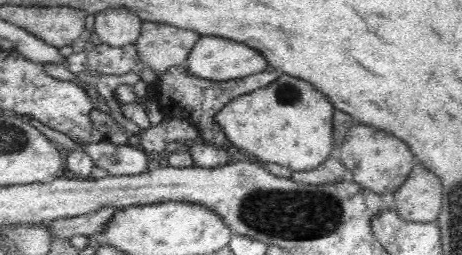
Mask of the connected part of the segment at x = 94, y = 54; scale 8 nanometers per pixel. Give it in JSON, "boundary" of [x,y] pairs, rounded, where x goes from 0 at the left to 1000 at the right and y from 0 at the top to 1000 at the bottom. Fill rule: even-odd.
{"boundary":[[[219,169],[188,200],[177,188],[171,208],[171,180],[160,200],[160,216],[145,224],[149,259],[145,263],[158,294],[182,271],[201,271],[229,286],[229,294],[268,294],[268,286],[297,286],[307,294],[320,263],[297,212],[294,173],[281,169],[264,184],[242,184]]]}

